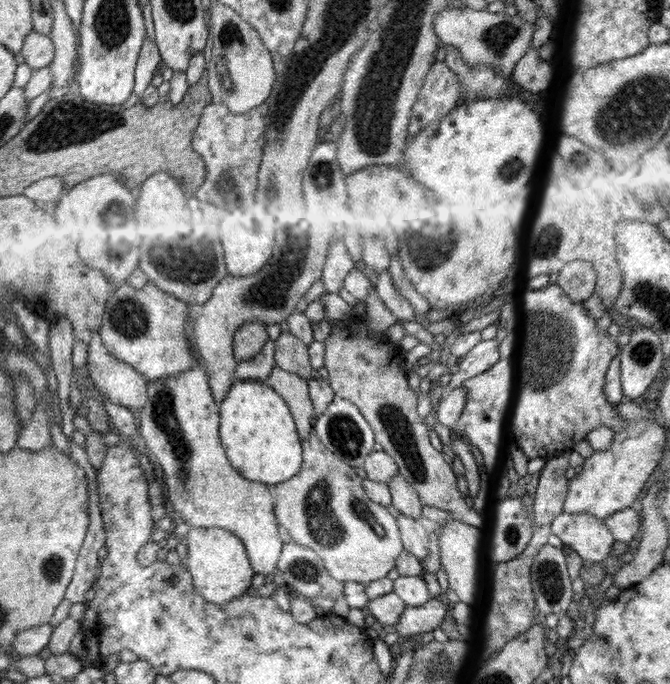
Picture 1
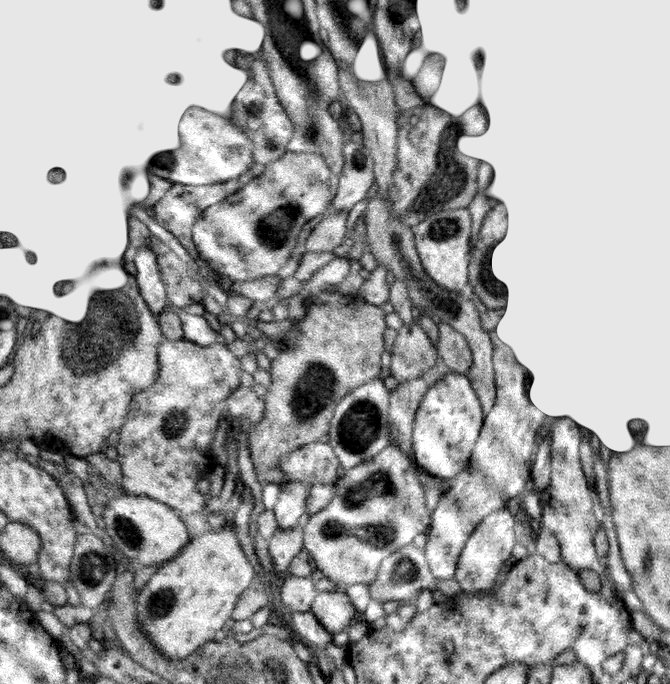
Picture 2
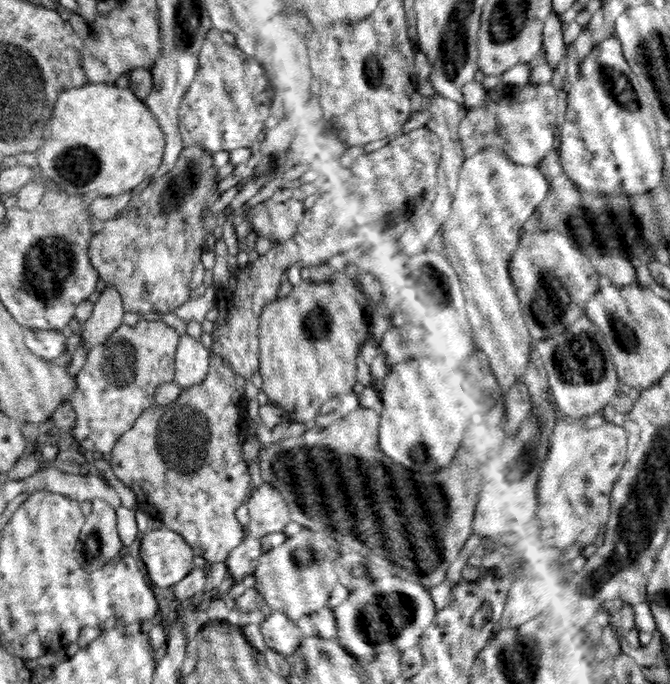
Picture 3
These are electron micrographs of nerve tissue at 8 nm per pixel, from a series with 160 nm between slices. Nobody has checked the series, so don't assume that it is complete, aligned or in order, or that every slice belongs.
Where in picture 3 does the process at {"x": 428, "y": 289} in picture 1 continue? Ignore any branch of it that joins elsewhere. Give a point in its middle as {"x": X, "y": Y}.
{"x": 273, "y": 220}

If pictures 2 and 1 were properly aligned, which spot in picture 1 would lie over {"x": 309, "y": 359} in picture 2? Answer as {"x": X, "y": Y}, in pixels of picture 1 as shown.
{"x": 389, "y": 378}

